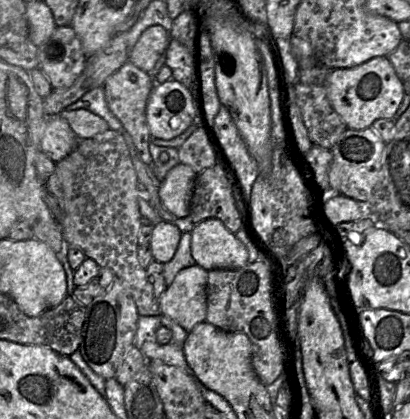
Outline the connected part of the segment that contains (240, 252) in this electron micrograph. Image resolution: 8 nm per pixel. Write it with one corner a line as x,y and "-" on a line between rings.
216,218
195,224
191,232
191,254
206,271
240,269
248,264
245,245

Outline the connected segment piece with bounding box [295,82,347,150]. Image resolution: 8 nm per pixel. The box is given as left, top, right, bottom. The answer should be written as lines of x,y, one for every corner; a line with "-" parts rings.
298,82
295,95
312,144
331,150
347,126
332,107
326,87

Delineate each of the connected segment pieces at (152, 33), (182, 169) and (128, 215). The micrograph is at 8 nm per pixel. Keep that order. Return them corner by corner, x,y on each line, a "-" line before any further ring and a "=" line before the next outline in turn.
152,25
142,32
130,50
129,61
149,73
158,59
165,54
169,43
169,32
160,25
=
180,162
160,183
158,194
161,203
176,218
189,216
196,176
191,166
=
109,129
90,138
78,139
70,154
56,163
56,173
64,194
64,216
58,224
67,246
79,247
87,258
94,260
101,268
111,269
116,278
125,282
136,304
138,316
162,315
153,286
138,259
138,237
142,226
138,205
138,178
124,136

